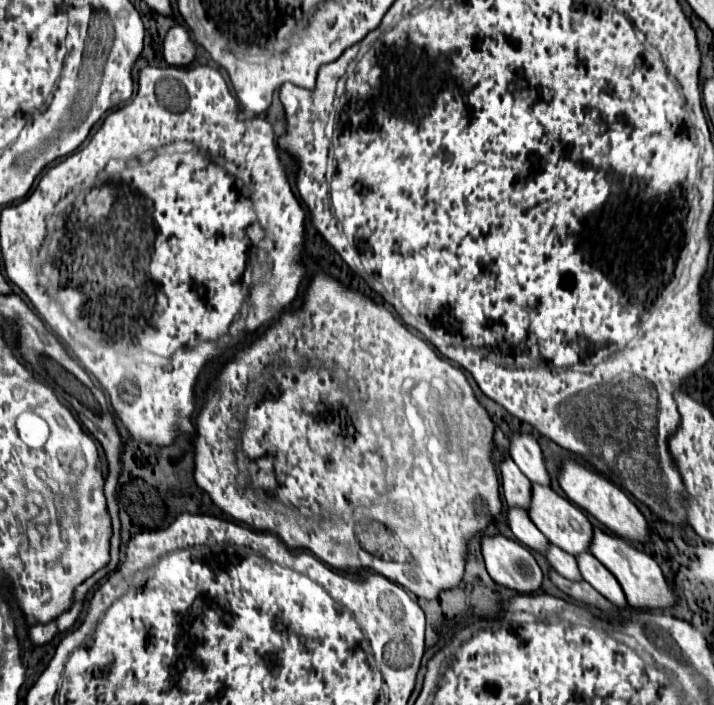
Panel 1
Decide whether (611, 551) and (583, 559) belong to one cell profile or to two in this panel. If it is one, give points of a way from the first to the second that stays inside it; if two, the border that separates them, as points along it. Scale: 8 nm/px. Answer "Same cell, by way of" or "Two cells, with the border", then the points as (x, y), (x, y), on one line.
Two cells, with the border (589, 551), (616, 577), (626, 595), (628, 608)

